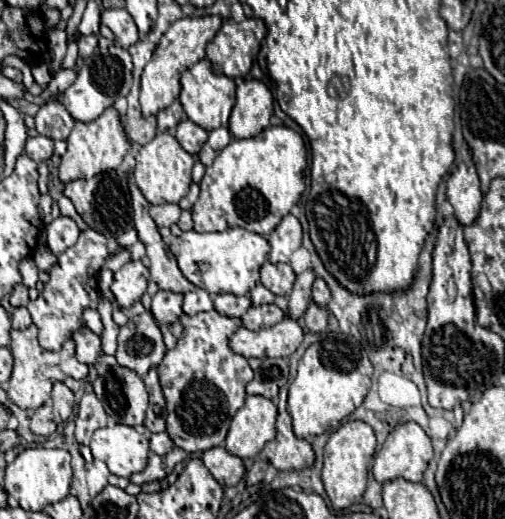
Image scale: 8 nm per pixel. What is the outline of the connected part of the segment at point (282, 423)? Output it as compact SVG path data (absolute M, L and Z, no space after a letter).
M281 411L277 417L277 437L265 445L265 457L277 471L295 471L307 469L315 461L311 443L297 439L291 427L291 417L287 411Z

